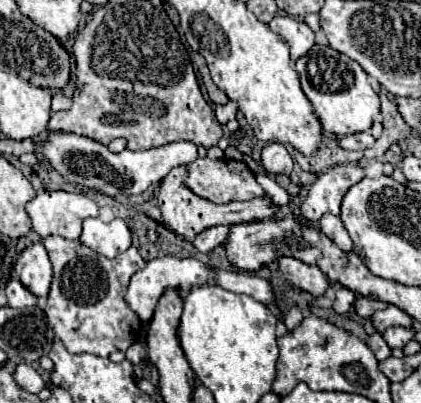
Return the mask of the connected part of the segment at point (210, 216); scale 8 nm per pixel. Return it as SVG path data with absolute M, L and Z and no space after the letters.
M179 166L177 170L171 170L163 182L161 182L161 192L159 192L159 210L163 216L163 224L165 228L169 228L171 232L175 232L179 238L191 242L199 232L211 228L211 226L219 226L219 224L235 224L235 222L251 222L251 220L267 220L271 216L275 216L279 212L279 206L273 204L273 200L269 196L259 196L253 198L249 202L229 202L229 204L213 204L207 202L199 196L195 196L185 184L185 174L187 170L183 166Z

